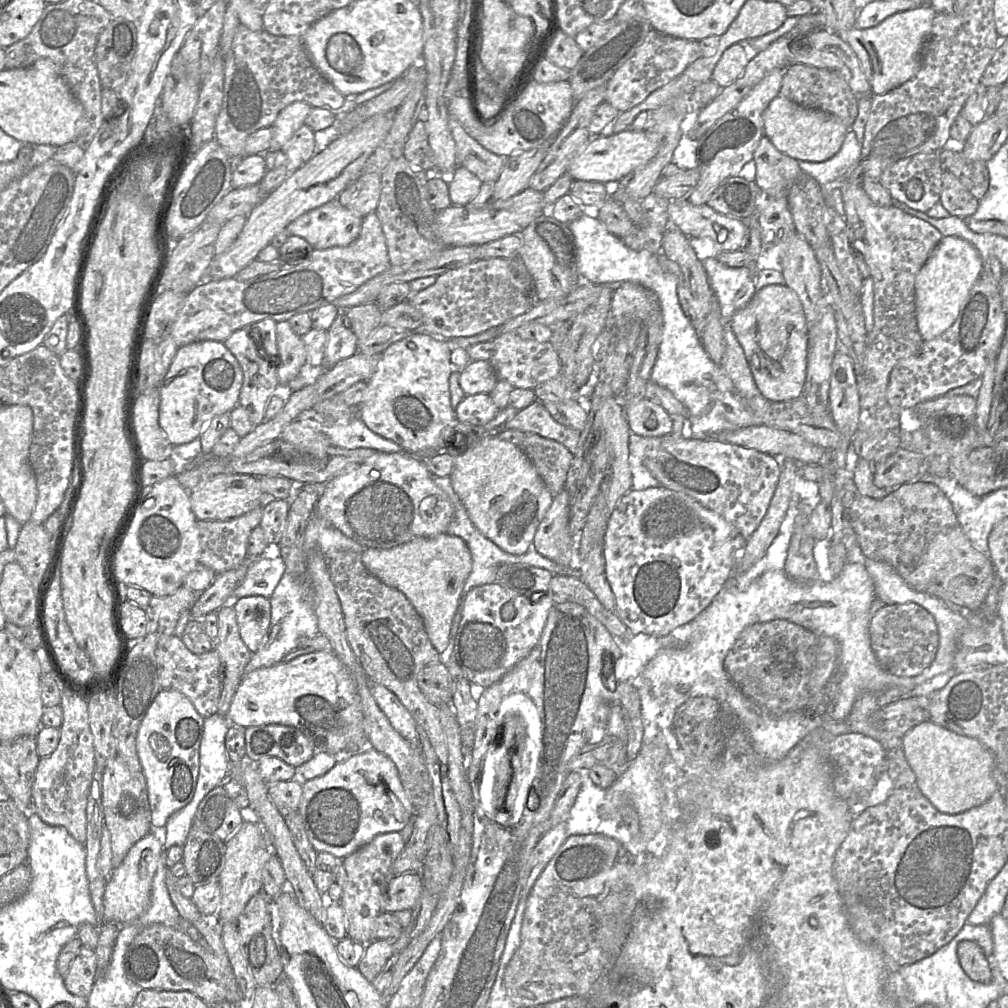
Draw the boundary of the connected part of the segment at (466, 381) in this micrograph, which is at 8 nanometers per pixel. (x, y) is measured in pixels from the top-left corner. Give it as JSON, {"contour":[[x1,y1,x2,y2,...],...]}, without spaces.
{"contour":[[490,361,469,363,460,371,459,385,466,395,489,394,498,382]]}

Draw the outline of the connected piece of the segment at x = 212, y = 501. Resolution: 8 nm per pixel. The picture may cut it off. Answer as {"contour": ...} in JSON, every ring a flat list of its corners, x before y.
{"contour":[[218,474,200,483,189,495,197,520,233,519,276,499,262,491,258,477,247,474]]}

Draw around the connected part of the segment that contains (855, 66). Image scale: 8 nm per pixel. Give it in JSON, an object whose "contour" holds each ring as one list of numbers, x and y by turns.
{"contour":[[828,28,811,31,802,38,795,39,790,45,790,64,803,63,817,68,826,68,838,72,847,82,857,99,872,96,871,85,865,76,861,64,852,48,839,35]]}

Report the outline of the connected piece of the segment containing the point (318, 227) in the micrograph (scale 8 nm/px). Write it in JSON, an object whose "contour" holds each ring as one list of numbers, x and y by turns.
{"contour":[[336,200,312,209,295,220,287,227,290,235,299,236,308,241,313,249,327,249,335,246,347,246,354,242,361,231,363,217,341,206]]}

